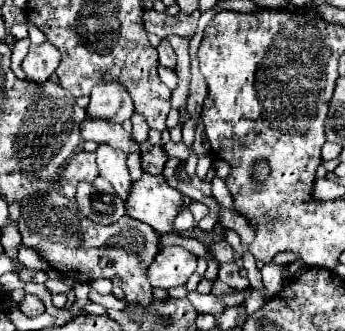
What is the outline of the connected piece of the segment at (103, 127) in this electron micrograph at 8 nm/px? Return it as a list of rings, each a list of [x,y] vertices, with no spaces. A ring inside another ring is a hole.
[[[86,115],[80,127],[82,139],[90,139],[96,143],[108,143],[112,147],[128,149],[128,133],[122,129],[122,125],[112,123],[112,121],[102,121],[102,119],[92,119]]]

